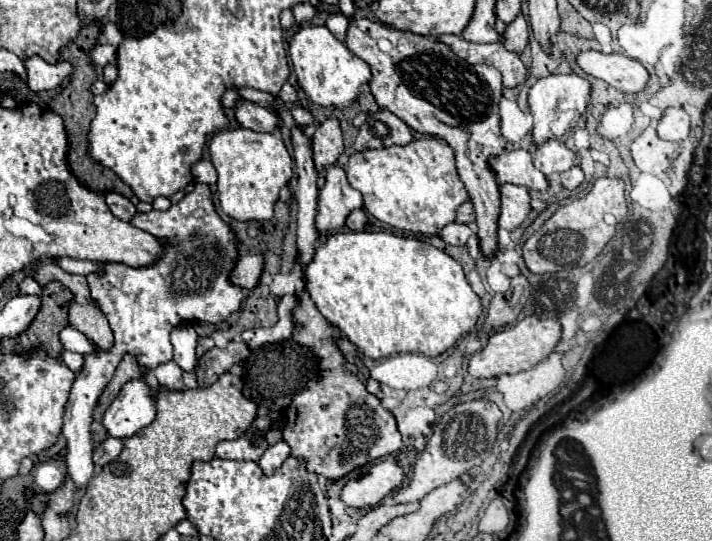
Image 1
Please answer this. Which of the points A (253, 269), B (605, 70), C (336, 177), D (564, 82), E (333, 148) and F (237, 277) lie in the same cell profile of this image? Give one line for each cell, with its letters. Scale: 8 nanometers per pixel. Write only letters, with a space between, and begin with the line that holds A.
A F
B
C
D
E

